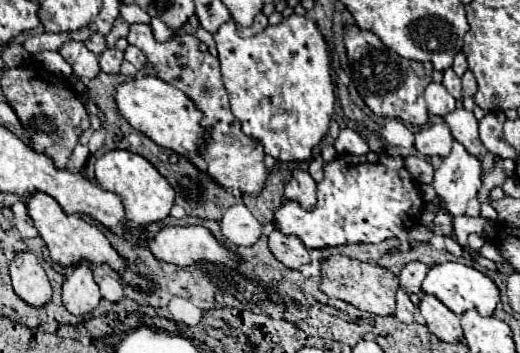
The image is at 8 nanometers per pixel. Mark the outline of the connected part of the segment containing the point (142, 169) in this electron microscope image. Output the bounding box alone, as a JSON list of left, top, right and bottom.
[95,149,175,227]

